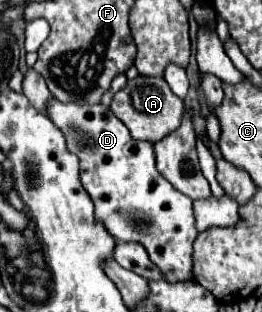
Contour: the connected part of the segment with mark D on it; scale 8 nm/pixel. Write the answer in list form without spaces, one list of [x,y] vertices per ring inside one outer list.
[[[52,100],[50,106],[48,106],[48,118],[64,132],[64,136],[66,136],[66,140],[68,140],[68,150],[80,158],[80,180],[82,180],[86,192],[90,194],[90,198],[92,198],[92,202],[94,202],[94,206],[96,206],[96,218],[106,226],[106,230],[108,230],[116,240],[120,240],[120,242],[124,242],[124,240],[140,242],[140,244],[146,248],[146,252],[150,254],[150,260],[166,274],[166,280],[168,280],[168,282],[192,280],[192,244],[194,244],[194,240],[196,240],[196,236],[198,236],[198,232],[196,232],[196,228],[194,228],[192,200],[190,200],[188,196],[184,196],[182,192],[178,192],[178,190],[156,170],[156,156],[154,156],[152,144],[150,144],[150,142],[138,142],[138,140],[134,140],[134,138],[130,136],[128,128],[124,126],[124,122],[118,120],[118,118],[116,118],[108,108],[104,108],[102,104],[96,104],[96,106],[78,106],[78,104],[74,104],[74,102],[66,102],[66,104],[64,104],[64,102]]]

